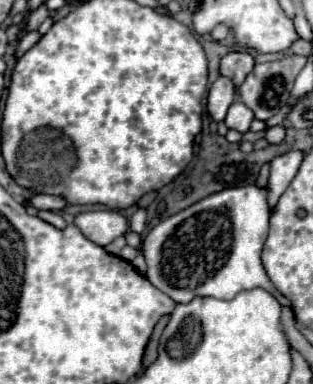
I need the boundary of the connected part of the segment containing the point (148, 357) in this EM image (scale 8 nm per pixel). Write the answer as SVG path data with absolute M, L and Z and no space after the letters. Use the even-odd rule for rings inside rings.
M161 317L161 319L159 319L159 323L155 325L155 329L153 329L153 335L151 335L149 343L147 343L147 349L145 349L145 353L143 353L143 367L151 365L151 363L155 361L155 357L157 357L157 343L159 343L161 331L165 329L167 321L169 321L169 317Z

